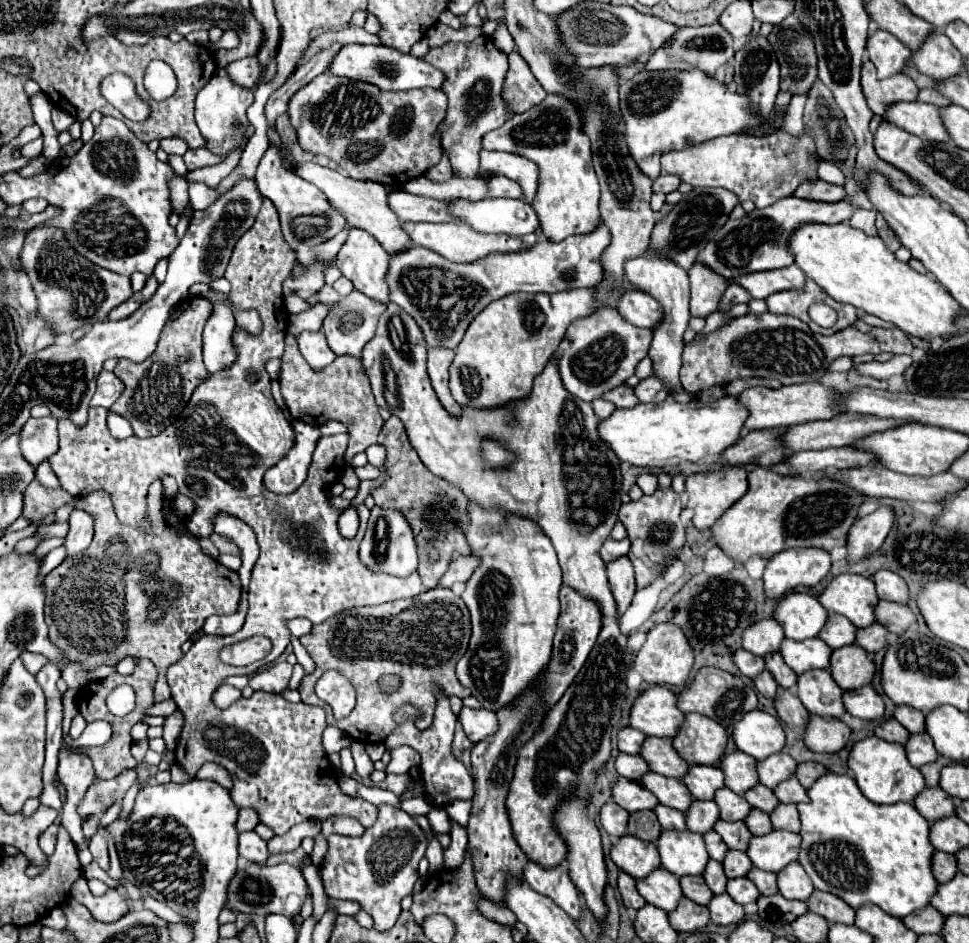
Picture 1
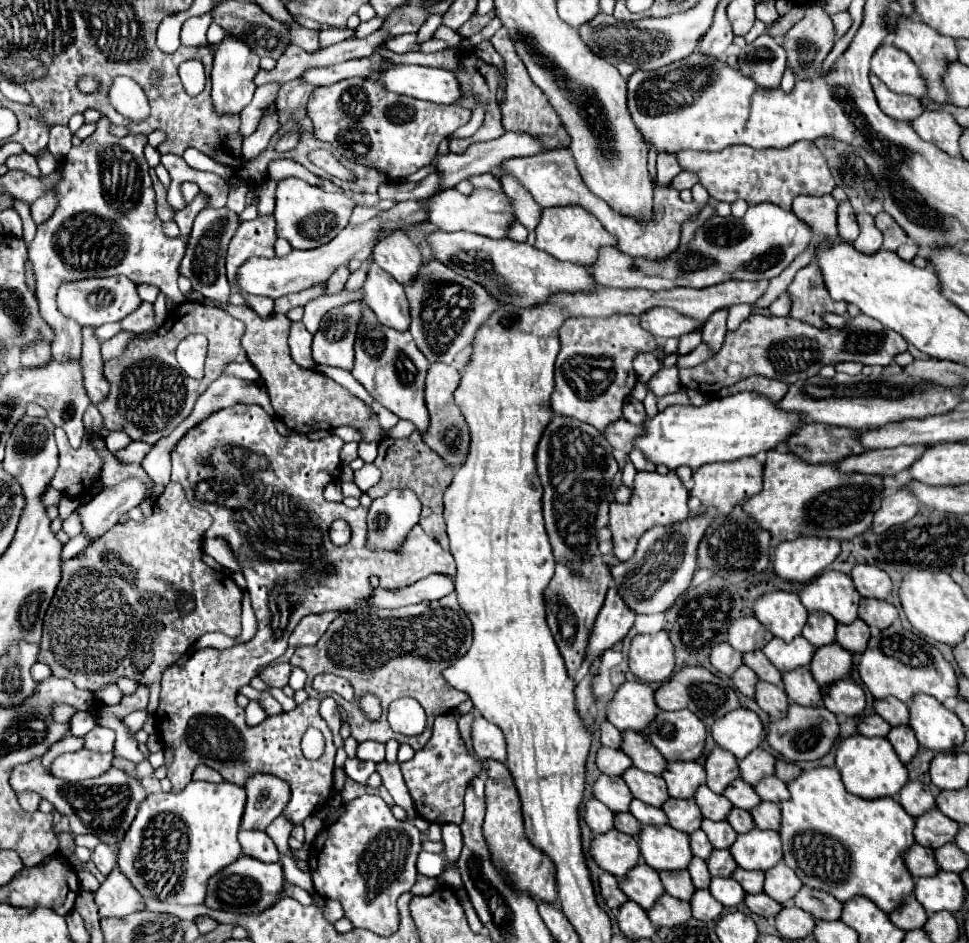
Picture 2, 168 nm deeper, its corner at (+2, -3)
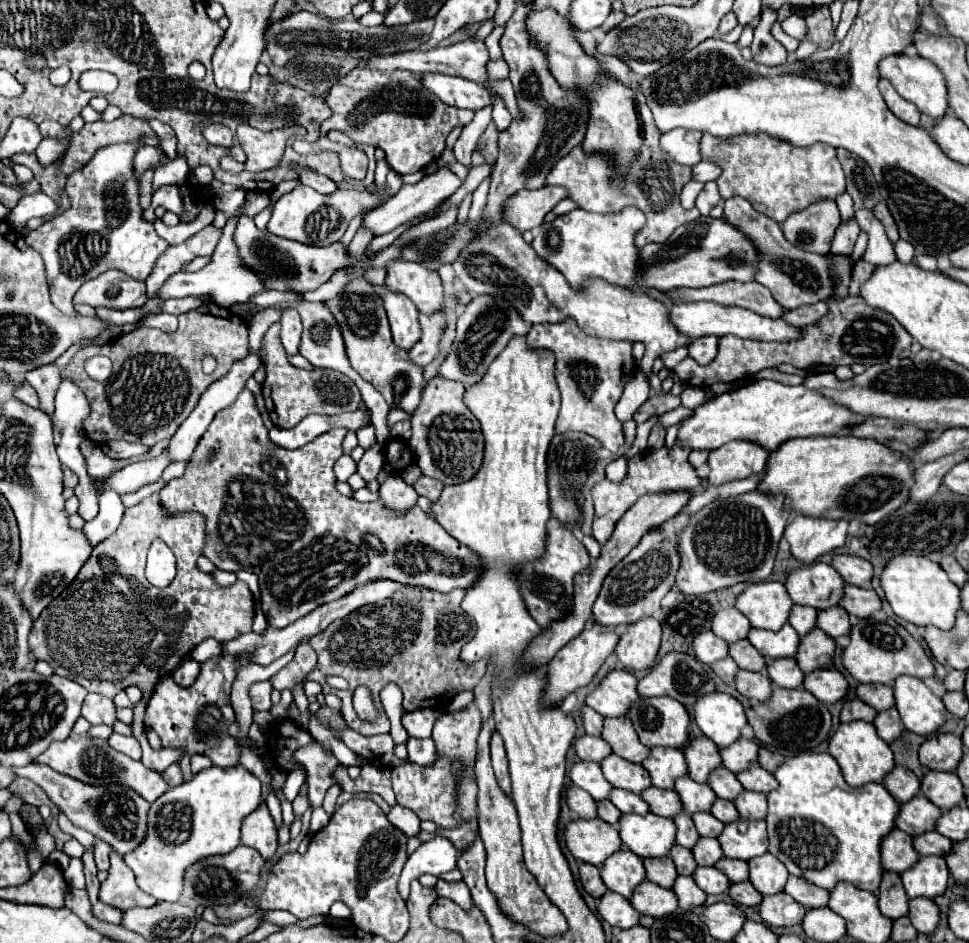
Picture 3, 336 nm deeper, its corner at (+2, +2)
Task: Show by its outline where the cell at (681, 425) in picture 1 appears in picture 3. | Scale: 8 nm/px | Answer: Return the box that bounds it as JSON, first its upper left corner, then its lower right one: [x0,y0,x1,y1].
[678,380,866,452]

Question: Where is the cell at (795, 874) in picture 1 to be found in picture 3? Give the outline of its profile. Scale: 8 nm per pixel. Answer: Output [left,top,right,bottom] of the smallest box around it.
[748,852,790,896]

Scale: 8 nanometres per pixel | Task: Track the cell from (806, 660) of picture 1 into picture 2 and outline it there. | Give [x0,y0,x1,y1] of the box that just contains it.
[762,637,814,671]

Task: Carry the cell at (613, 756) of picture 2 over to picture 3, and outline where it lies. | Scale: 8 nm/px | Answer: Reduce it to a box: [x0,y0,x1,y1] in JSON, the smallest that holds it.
[574,736,610,762]

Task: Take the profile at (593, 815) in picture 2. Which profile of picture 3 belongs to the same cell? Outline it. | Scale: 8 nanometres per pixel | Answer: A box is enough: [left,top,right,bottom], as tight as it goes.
[566,786,598,820]

